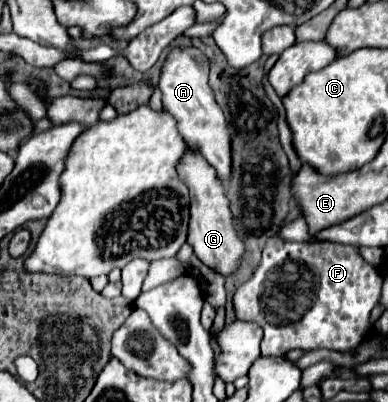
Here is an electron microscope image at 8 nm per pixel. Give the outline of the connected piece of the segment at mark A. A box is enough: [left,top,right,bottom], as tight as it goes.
[157,50,231,182]

